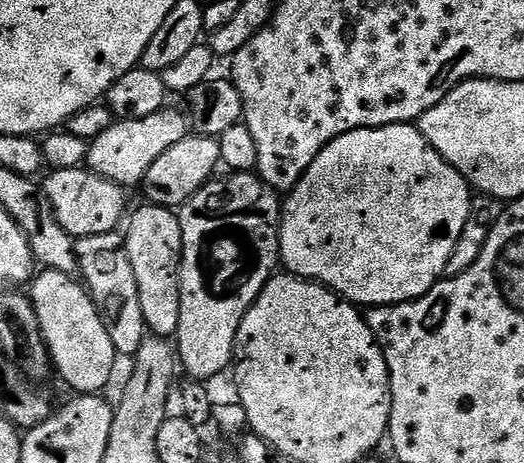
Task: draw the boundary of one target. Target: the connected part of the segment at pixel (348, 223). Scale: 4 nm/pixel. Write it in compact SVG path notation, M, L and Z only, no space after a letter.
M392 124L382 128L360 128L354 132L335 138L318 154L315 162L307 166L303 178L287 193L281 209L281 255L280 263L285 264L290 273L302 280L312 280L325 285L338 296L344 296L350 304L358 306L384 306L402 304L408 300L417 300L426 296L436 286L438 280L445 276L447 262L451 262L451 254L455 254L455 246L463 234L463 226L467 226L469 206L471 203L471 186L446 162L423 138L420 127L413 124Z

